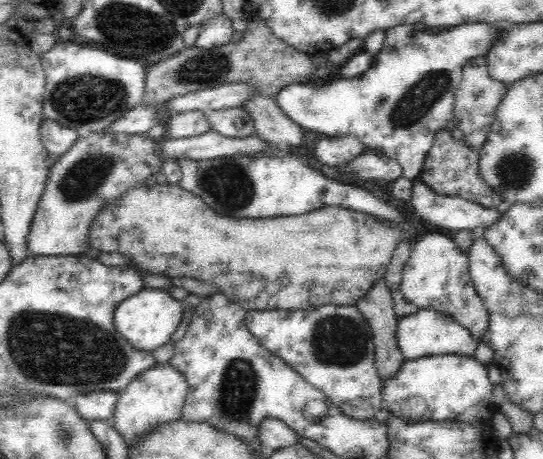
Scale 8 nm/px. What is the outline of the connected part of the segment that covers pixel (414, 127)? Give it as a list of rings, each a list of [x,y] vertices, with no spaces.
[[[488,23],[461,24],[439,34],[415,30],[411,24],[400,24],[385,31],[383,47],[373,56],[371,67],[361,77],[340,77],[333,81],[294,83],[281,88],[274,96],[282,112],[303,129],[321,132],[326,137],[352,135],[371,152],[396,159],[403,168],[402,176],[410,180],[421,173],[434,135],[452,120],[455,96],[461,83],[462,70],[476,57],[484,57],[497,41],[502,28]]]

